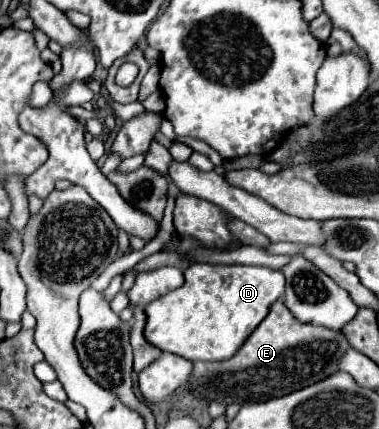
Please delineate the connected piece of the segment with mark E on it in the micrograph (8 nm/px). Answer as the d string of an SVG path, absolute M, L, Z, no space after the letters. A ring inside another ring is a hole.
M278 300L272 304L270 314L264 318L264 324L260 324L260 328L252 332L240 352L236 352L236 356L222 362L194 362L194 370L188 380L188 392L194 398L218 402L224 406L252 404L276 396L286 396L288 392L306 388L336 372L340 356L348 348L350 344L346 342L342 332L302 324L292 316L284 302Z

